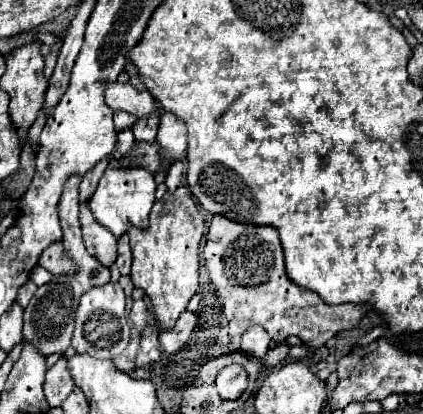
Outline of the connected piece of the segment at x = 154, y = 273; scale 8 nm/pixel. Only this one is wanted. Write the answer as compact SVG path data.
M180 185L176 191L166 191L150 211L148 229L130 225L128 237L132 247L132 283L146 291L150 297L154 315L162 327L172 327L178 315L186 309L190 297L198 291L198 249L204 235L204 217L192 199L192 193L186 185Z

